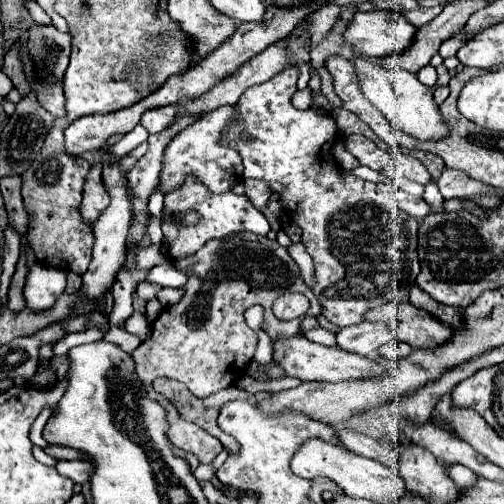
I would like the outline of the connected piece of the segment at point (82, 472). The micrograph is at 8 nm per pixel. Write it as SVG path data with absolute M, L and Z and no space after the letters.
M59 461L57 471L73 483L85 483L91 475L91 465L85 461Z

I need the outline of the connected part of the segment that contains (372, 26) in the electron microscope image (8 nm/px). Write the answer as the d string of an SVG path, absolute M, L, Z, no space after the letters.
M367 11L355 13L343 37L363 55L387 57L409 49L415 33L417 29L395 11Z

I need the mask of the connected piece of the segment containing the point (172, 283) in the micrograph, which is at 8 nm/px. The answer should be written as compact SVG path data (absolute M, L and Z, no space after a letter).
M163 263L163 265L153 267L153 269L147 273L145 281L149 281L149 283L159 283L161 287L181 287L181 285L185 285L187 277L185 277L185 273L177 271L177 269L173 267L173 263Z

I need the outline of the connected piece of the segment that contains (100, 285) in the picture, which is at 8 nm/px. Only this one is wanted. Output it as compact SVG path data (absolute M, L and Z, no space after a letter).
M105 147L99 149L101 163L103 163L103 187L107 189L107 195L111 197L109 207L99 215L99 219L93 223L93 235L95 235L95 247L93 247L93 261L89 265L89 271L83 275L81 285L81 297L87 301L101 301L103 293L111 289L117 271L125 265L127 259L127 233L131 223L131 195L127 189L127 179L123 175L121 163L113 153L109 153Z

